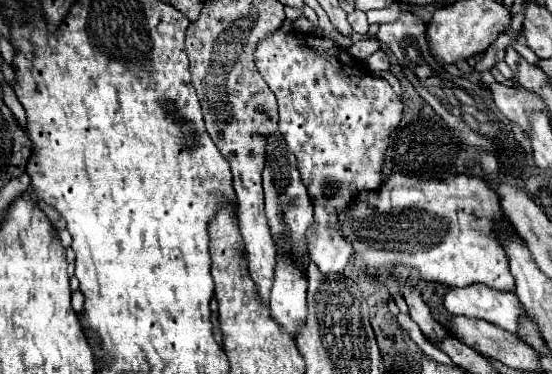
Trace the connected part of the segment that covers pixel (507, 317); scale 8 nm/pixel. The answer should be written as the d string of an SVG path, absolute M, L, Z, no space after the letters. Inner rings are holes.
M469 285L463 289L451 287L445 295L445 309L453 315L483 319L509 333L517 333L519 319L525 315L515 293L495 291L485 285Z

